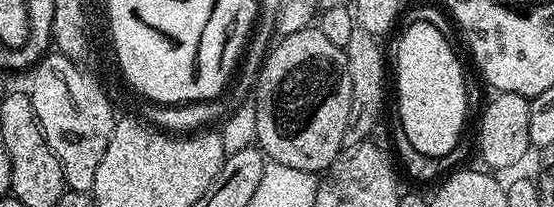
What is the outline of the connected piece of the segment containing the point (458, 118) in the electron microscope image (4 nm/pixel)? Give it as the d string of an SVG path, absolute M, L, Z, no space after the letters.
M411 23L403 31L399 39L399 48L393 59L393 87L399 90L398 126L405 129L405 137L415 146L417 153L425 153L429 157L442 160L464 138L463 122L467 119L467 79L463 76L463 67L455 56L449 40L443 36L439 27L431 23Z

